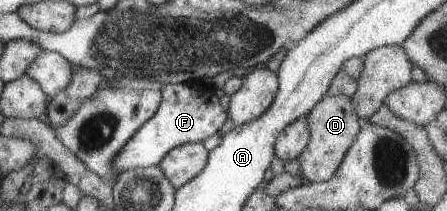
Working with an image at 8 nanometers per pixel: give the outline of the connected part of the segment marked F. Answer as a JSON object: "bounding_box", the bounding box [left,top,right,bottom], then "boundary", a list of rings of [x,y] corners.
{"bounding_box":[112,83,228,172],"boundary":[[[190,83],[165,84],[161,88],[162,100],[159,109],[123,145],[112,161],[119,172],[133,168],[146,169],[159,165],[174,147],[202,142],[217,133],[228,118],[228,112],[219,104],[213,88],[194,93]]]}

